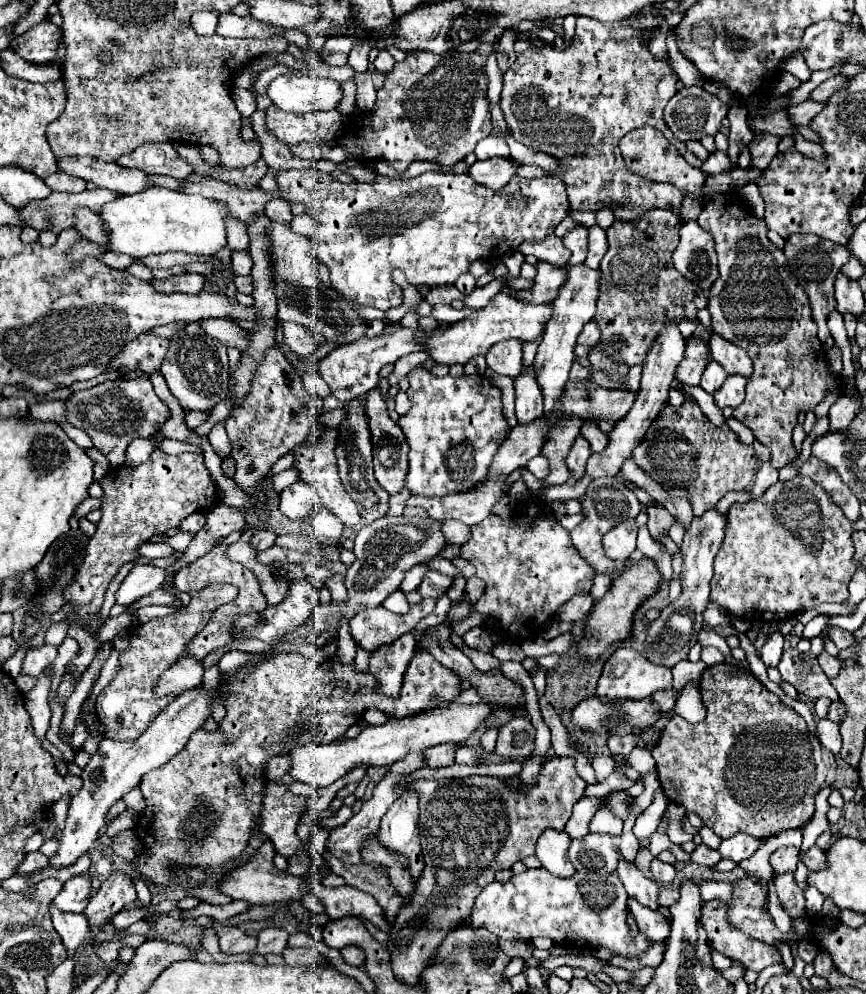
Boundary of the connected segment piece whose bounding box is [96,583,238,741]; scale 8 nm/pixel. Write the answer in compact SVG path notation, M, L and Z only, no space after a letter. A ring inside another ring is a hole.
M208 585L200 591L192 591L190 603L180 611L166 617L154 617L130 633L130 649L120 653L116 677L96 699L96 715L104 727L106 739L138 739L140 733L144 733L144 727L148 727L148 723L168 707L172 699L156 699L156 695L152 695L152 687L156 687L156 679L160 679L160 671L166 671L178 657L182 657L184 647L204 629L204 625L208 625L212 613L220 605L234 601L236 595L238 591L232 585Z

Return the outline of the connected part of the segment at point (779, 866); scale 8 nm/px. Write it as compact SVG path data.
M780 847L770 855L770 865L776 875L794 873L796 863L798 863L798 849L796 847Z

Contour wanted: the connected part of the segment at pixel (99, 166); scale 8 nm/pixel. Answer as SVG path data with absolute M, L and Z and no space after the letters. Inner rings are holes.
M64 157L56 159L58 171L84 179L98 187L108 187L118 193L138 193L148 187L148 175L144 171L126 169L118 163L104 163L88 157Z

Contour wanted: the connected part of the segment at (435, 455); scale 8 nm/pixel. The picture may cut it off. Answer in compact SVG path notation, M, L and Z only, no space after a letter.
M416 367L410 371L410 411L398 419L410 445L410 471L406 485L414 495L444 497L476 487L486 475L500 443L508 435L502 415L502 395L482 375L436 377Z

